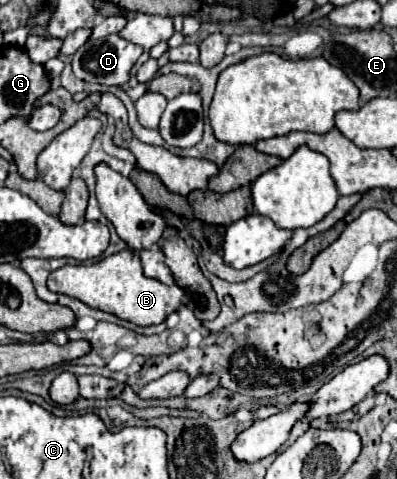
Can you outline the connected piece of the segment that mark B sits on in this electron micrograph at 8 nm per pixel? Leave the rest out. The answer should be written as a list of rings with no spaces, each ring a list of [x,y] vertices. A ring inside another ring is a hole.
[[[125,249],[119,251],[111,257],[103,257],[95,263],[89,265],[65,265],[49,275],[47,281],[49,291],[61,293],[73,299],[83,301],[91,309],[101,309],[107,313],[117,315],[119,319],[131,321],[135,325],[147,327],[147,325],[157,325],[167,319],[177,307],[181,305],[183,291],[177,285],[163,285],[157,279],[149,279],[143,275],[139,253]]]

